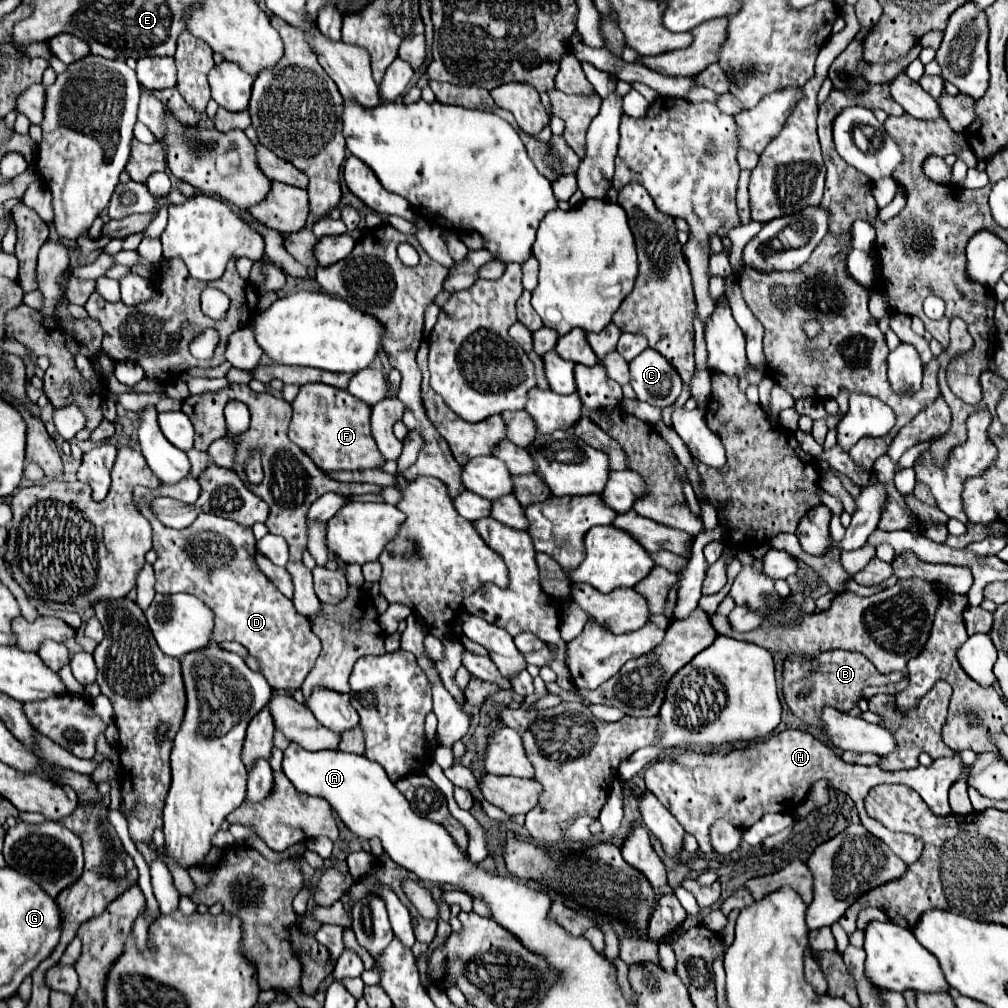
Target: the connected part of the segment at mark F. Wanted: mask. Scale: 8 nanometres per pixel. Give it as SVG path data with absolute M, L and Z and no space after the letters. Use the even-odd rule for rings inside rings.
M304 384L292 402L292 410L288 438L323 471L364 470L384 464L384 456L370 432L370 406L356 400L350 392L328 384Z

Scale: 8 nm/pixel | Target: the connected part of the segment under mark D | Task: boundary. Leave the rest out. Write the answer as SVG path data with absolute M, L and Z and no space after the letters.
M186 476L186 480L180 480L178 484L160 484L158 488L152 488L152 493L149 497L146 487L137 486L133 501L152 524L152 549L158 554L158 560L154 562L156 592L186 592L206 602L214 612L214 642L240 642L254 658L258 658L260 670L274 690L298 690L320 656L320 640L312 632L310 620L296 614L292 600L262 576L254 562L256 540L252 528L204 512L184 530L160 524L150 512L147 501L166 494L184 504L194 504L200 494L200 484L192 476Z

